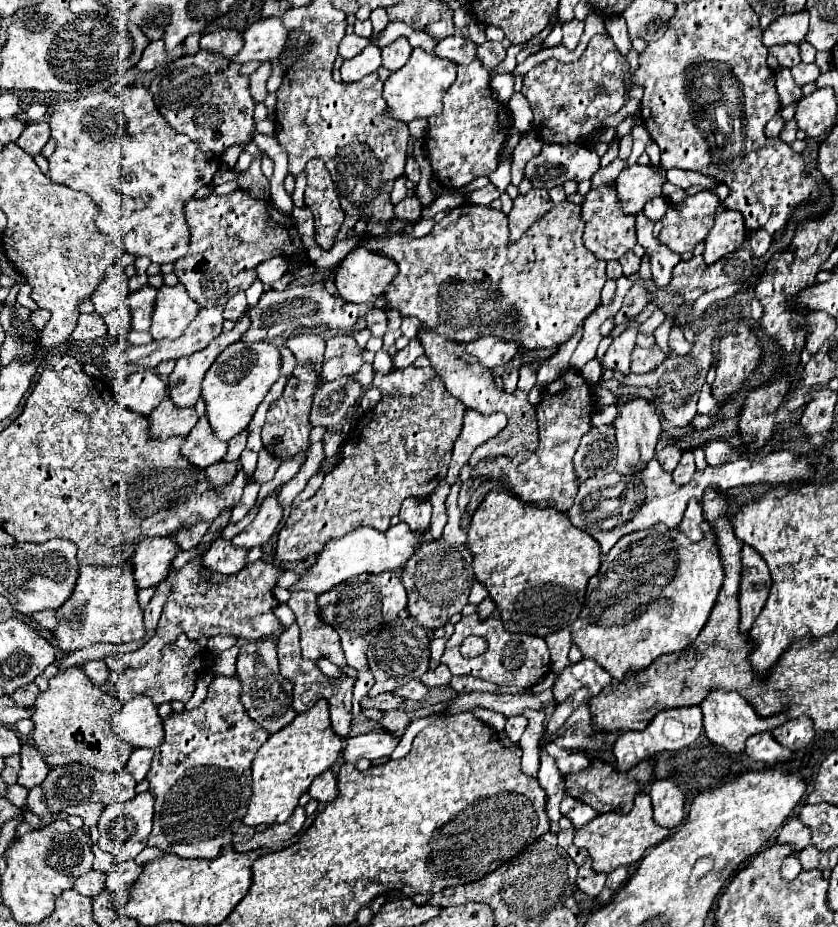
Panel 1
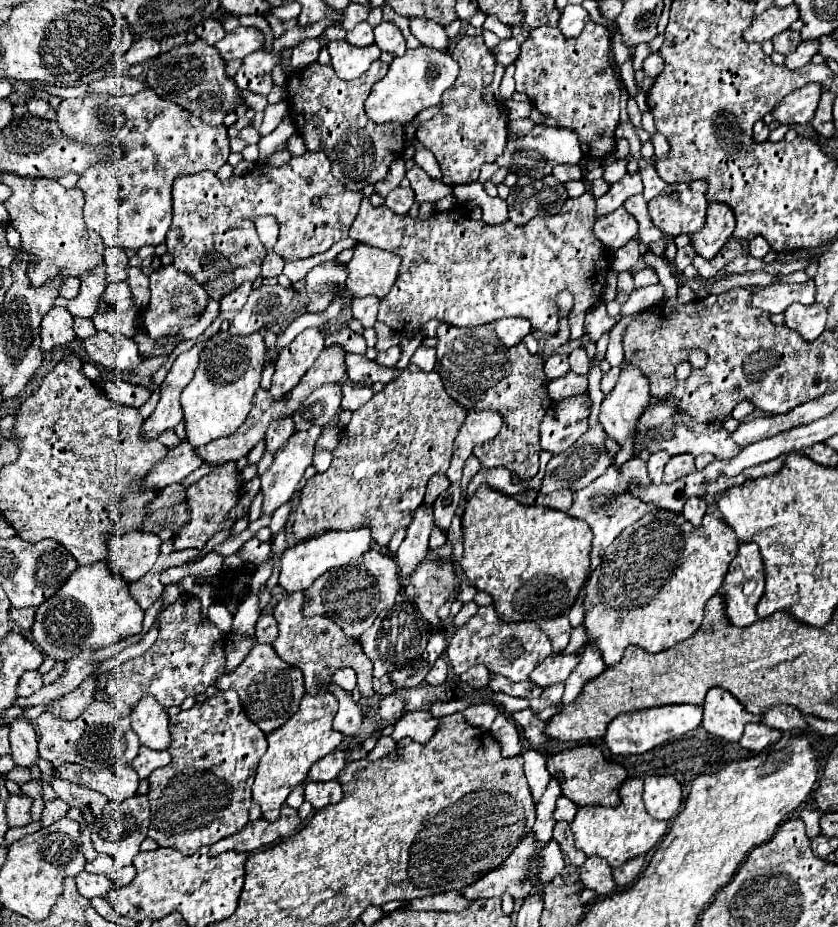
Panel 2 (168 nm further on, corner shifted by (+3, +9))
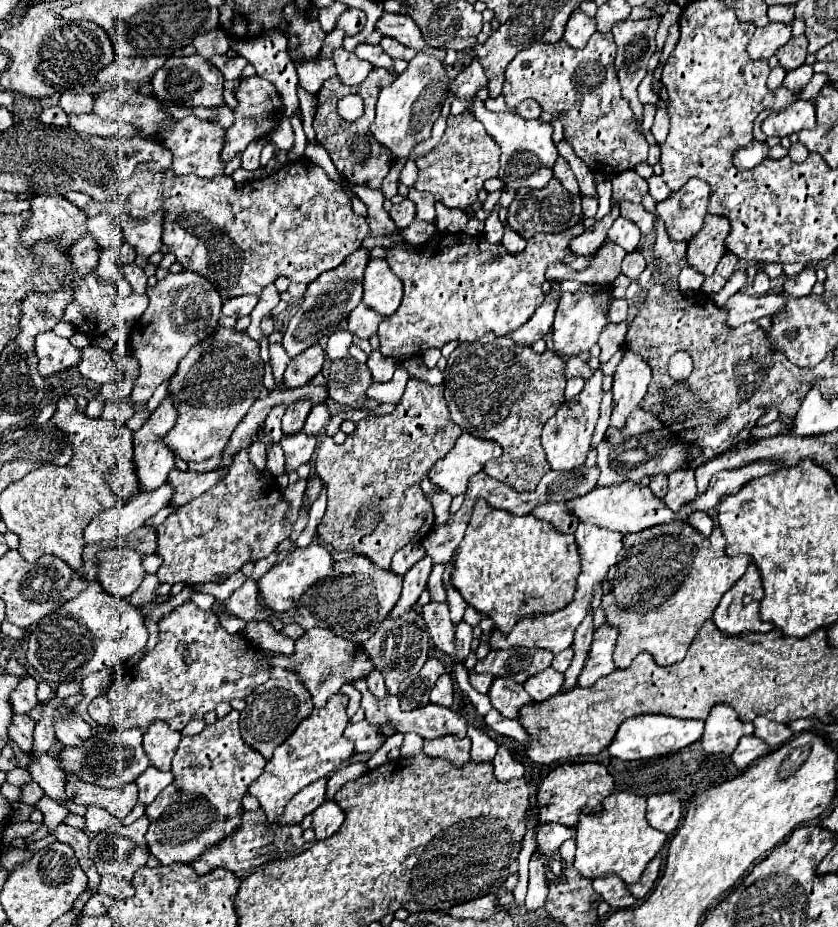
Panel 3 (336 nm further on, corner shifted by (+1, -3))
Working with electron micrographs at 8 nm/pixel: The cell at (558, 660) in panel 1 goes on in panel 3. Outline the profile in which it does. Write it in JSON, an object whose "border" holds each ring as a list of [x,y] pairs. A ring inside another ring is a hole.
{"border":[[[566,648],[566,650],[562,650],[560,654],[554,656],[552,668],[558,670],[558,672],[566,672],[566,668],[570,666],[570,660],[572,660],[572,648]]]}

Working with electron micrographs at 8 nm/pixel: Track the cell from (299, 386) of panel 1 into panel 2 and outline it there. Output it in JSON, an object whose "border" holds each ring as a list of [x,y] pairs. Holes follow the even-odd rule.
{"border":[[[308,328],[280,352],[270,386],[270,394],[274,396],[274,400],[280,400],[300,382],[306,370],[316,362],[322,348],[324,348],[324,334],[318,328]]]}

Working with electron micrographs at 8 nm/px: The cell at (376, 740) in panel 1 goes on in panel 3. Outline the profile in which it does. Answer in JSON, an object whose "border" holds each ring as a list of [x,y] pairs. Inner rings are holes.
{"border":[[[318,778],[316,782],[308,784],[304,790],[300,790],[300,794],[296,794],[288,802],[284,814],[280,816],[280,822],[292,822],[292,824],[298,822],[300,824],[306,814],[314,812],[326,800],[326,782],[328,782],[328,778]]]}

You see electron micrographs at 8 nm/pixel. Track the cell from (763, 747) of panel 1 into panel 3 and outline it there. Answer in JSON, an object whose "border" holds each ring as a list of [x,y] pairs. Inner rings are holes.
{"border":[[[744,736],[738,744],[738,748],[734,750],[732,754],[732,762],[738,766],[738,768],[746,768],[750,766],[754,760],[766,756],[770,752],[770,746],[760,740],[758,736]]]}

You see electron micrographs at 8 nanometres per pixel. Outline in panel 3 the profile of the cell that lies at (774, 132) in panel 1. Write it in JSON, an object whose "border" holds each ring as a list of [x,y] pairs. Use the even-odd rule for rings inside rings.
{"border":[[[752,140],[746,148],[740,148],[736,152],[736,158],[734,158],[734,166],[736,168],[754,168],[758,166],[766,156],[768,156],[768,144],[766,142],[758,142],[758,140]]]}

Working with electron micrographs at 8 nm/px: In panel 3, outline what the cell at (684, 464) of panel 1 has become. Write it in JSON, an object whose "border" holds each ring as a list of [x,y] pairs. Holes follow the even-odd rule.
{"border":[[[682,468],[682,470],[676,470],[668,476],[670,480],[670,488],[668,488],[668,494],[664,498],[664,502],[668,504],[668,508],[672,510],[678,510],[684,502],[696,498],[696,480],[694,480],[694,470],[690,468]]]}

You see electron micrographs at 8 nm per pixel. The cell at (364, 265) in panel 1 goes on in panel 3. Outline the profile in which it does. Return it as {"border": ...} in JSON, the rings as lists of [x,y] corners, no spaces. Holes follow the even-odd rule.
{"border":[[[372,258],[364,270],[362,302],[380,316],[396,312],[402,300],[402,282],[382,258]]]}

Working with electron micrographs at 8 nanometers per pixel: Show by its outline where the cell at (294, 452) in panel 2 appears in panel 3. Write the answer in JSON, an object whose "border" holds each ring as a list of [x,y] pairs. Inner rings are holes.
{"border":[[[292,434],[292,436],[282,436],[280,446],[284,450],[286,458],[286,474],[296,472],[302,464],[308,464],[314,456],[316,450],[316,438],[304,436],[304,434]]]}

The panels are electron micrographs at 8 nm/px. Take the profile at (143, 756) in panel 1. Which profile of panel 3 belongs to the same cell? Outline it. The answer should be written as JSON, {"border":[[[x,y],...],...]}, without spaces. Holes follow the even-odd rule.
{"border":[[[148,766],[138,778],[136,778],[136,786],[138,786],[138,802],[148,806],[152,804],[152,800],[172,782],[172,774],[170,772],[160,772],[154,766]]]}

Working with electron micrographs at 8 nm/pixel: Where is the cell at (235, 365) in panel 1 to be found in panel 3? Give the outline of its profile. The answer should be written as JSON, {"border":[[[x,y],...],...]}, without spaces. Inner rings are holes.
{"border":[[[218,330],[200,344],[196,344],[186,358],[182,358],[176,374],[170,380],[168,394],[176,398],[178,422],[168,432],[166,444],[174,454],[186,462],[202,462],[218,456],[232,430],[256,402],[262,388],[264,364],[254,342],[246,332]]]}

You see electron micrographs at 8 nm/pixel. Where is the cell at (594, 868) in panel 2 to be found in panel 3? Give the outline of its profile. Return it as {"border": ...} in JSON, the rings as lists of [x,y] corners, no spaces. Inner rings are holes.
{"border":[[[608,874],[602,878],[594,878],[594,890],[614,908],[630,908],[636,904],[636,898],[632,898],[632,894],[628,892],[628,886],[616,876],[616,874]]]}

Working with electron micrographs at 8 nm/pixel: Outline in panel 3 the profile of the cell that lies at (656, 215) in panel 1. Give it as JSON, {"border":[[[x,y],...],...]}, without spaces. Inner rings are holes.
{"border":[[[650,176],[650,178],[648,178],[648,190],[650,190],[650,194],[652,194],[652,198],[654,198],[656,202],[662,202],[662,200],[668,198],[668,194],[672,192],[660,176]]]}

